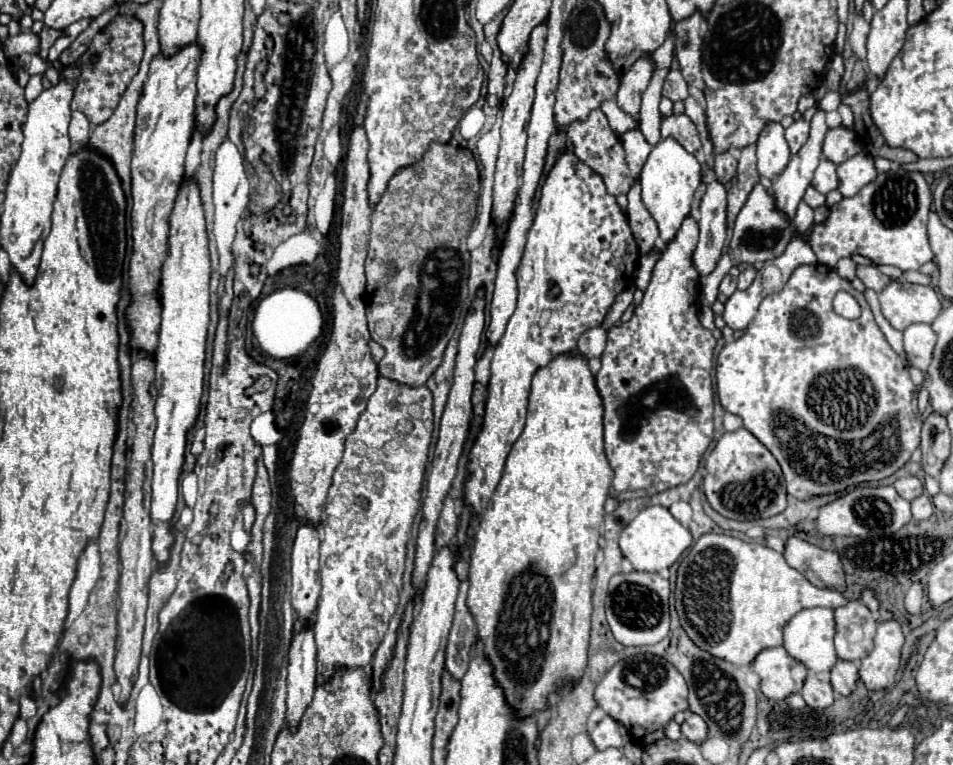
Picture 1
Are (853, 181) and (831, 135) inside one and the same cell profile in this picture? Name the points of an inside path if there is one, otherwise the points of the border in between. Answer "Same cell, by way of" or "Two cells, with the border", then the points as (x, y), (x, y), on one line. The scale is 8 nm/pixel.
Two cells, with the border (837, 167), (840, 164), (842, 164), (842, 162), (849, 160), (850, 158), (852, 158), (852, 156), (855, 156), (858, 152), (862, 151)

